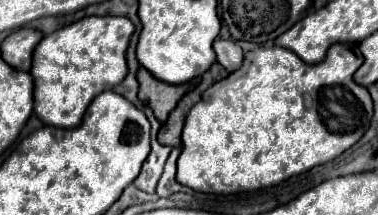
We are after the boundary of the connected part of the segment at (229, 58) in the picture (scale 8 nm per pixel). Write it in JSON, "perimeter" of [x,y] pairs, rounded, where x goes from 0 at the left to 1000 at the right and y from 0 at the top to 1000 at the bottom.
{"perimeter":[[[569,186],[563,233],[569,233],[569,251],[574,251],[579,298],[590,298],[606,335],[638,316],[643,233],[638,233],[627,205],[616,205],[611,186]]]}

